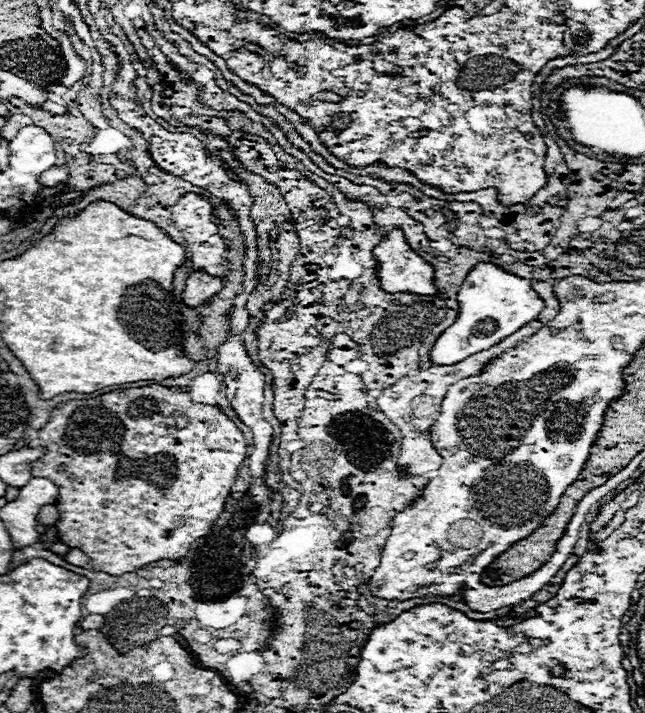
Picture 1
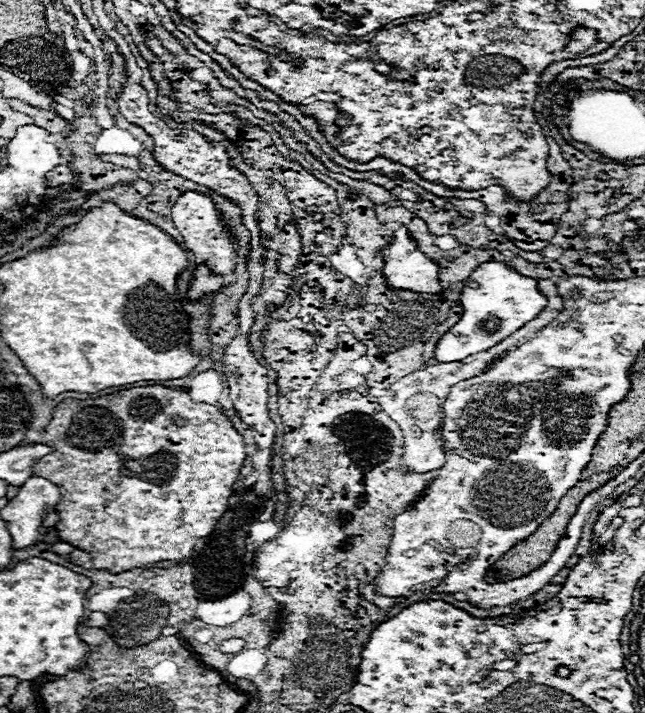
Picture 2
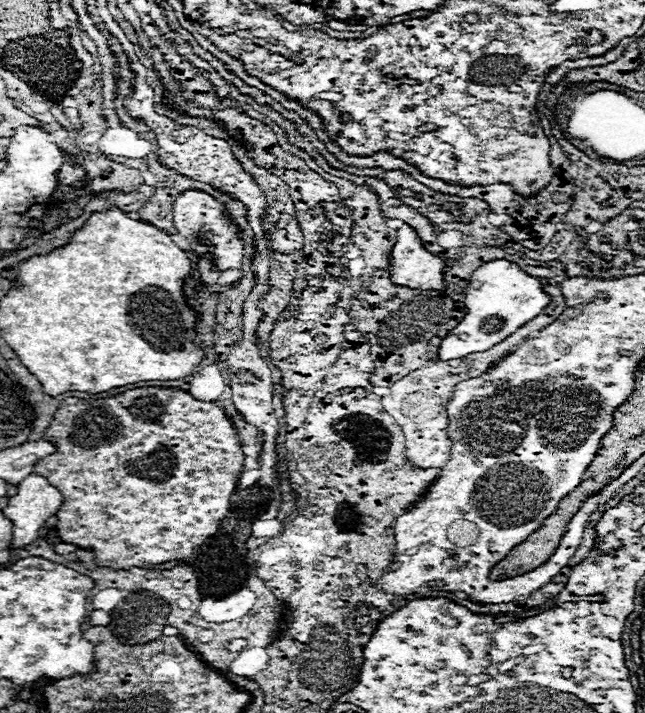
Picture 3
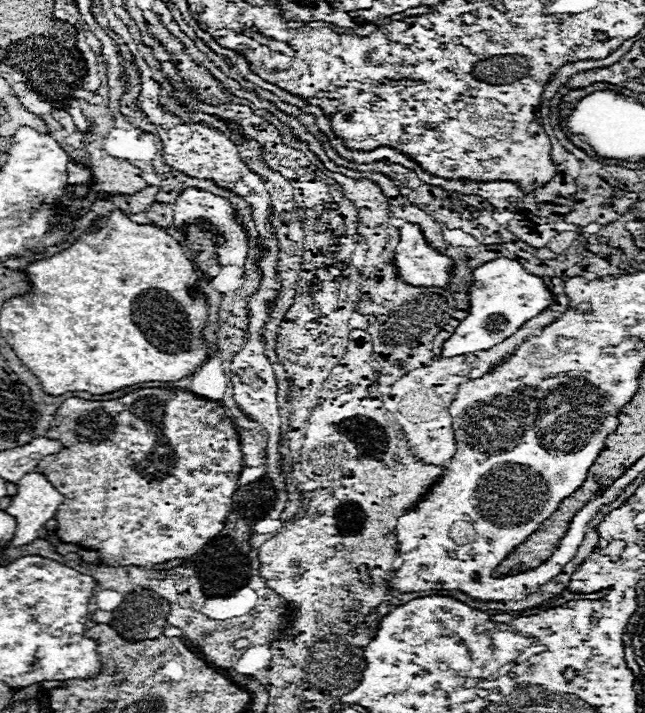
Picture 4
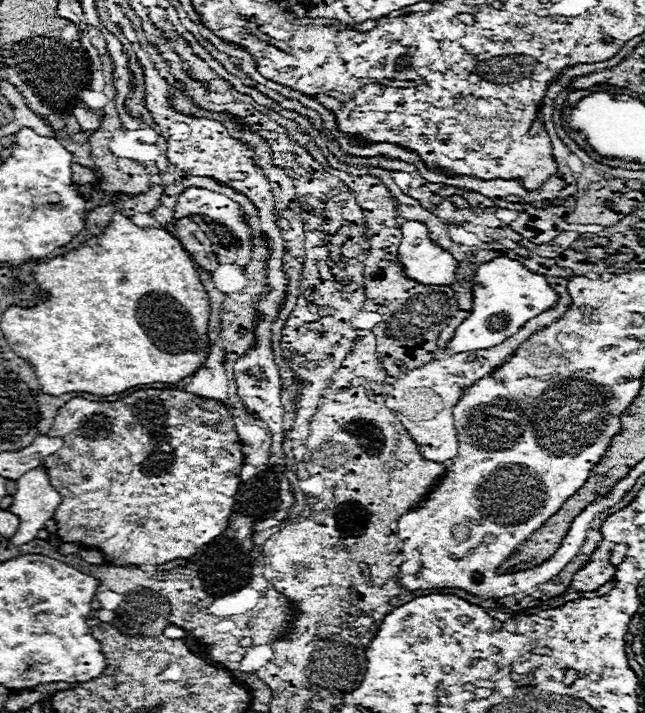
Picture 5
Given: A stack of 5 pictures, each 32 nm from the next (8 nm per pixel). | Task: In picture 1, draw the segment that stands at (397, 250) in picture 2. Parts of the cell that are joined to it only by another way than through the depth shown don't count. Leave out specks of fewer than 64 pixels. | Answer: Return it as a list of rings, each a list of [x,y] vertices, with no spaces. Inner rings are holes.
[[[400,228],[392,230],[388,238],[374,248],[374,256],[380,262],[380,282],[386,292],[410,292],[410,294],[436,294],[438,288],[434,284],[434,266],[428,264],[408,242]]]

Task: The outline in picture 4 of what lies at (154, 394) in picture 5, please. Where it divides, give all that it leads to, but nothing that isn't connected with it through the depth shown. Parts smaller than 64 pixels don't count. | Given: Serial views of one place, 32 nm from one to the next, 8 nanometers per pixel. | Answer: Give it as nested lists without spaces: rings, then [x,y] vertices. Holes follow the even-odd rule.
[[[142,388],[142,390],[134,390],[126,396],[122,396],[118,400],[108,400],[108,402],[68,398],[58,408],[50,430],[46,432],[46,438],[54,438],[54,440],[62,442],[62,452],[42,458],[42,462],[36,468],[64,496],[64,502],[62,502],[62,506],[58,506],[58,514],[54,516],[56,522],[58,522],[56,532],[58,532],[62,542],[80,544],[82,548],[96,550],[100,554],[102,564],[114,566],[114,568],[120,568],[120,566],[154,566],[154,564],[170,562],[170,560],[176,560],[176,558],[190,558],[206,542],[210,542],[214,536],[218,536],[224,530],[224,522],[226,522],[226,518],[232,510],[232,496],[238,488],[240,470],[244,466],[244,456],[240,452],[240,438],[238,438],[238,432],[234,428],[234,422],[232,422],[232,418],[226,416],[226,410],[218,402],[204,400],[204,398],[198,398],[190,392],[176,390],[176,388],[170,388],[170,390]]]

